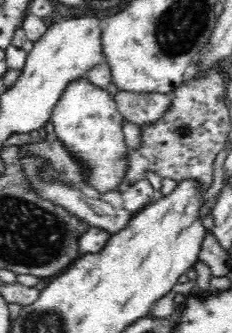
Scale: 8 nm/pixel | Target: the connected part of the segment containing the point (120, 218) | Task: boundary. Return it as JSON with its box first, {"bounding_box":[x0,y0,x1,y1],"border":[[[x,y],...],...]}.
{"bounding_box":[20,157,133,233],"border":[[[25,157],[20,160],[20,165],[24,168],[24,173],[28,178],[32,178],[32,184],[40,196],[52,200],[55,204],[60,204],[68,212],[81,219],[89,226],[108,230],[111,233],[118,233],[121,229],[129,228],[129,222],[133,218],[133,213],[124,208],[115,208],[109,202],[89,197],[81,191],[63,183],[45,183],[37,179],[37,159],[35,157]]]}

